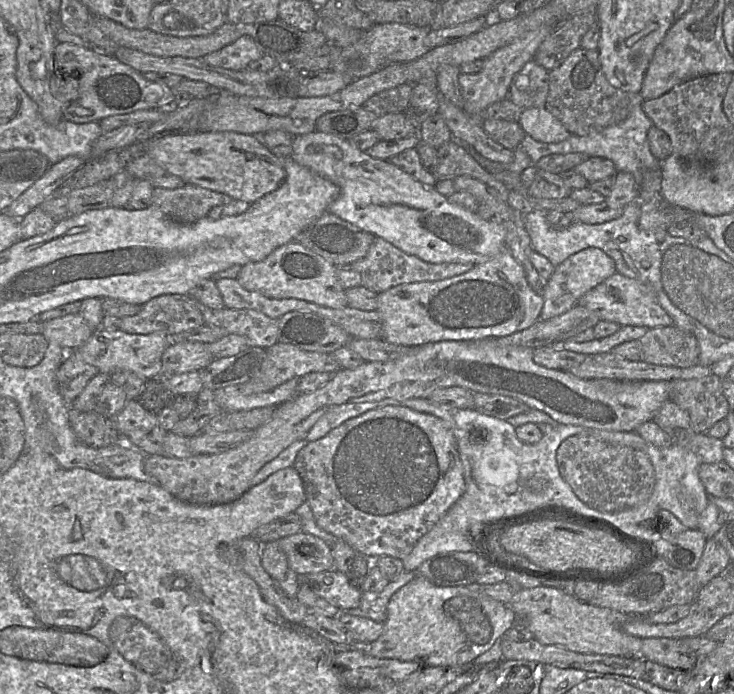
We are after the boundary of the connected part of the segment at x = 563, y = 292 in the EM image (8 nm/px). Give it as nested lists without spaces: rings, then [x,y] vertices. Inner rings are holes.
[[[587,248],[570,256],[554,268],[553,274],[544,284],[544,304],[539,320],[548,320],[569,311],[583,295],[616,272],[614,261],[598,248]]]

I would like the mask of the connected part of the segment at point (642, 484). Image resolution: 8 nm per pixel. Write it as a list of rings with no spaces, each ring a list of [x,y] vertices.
[[[589,429],[562,442],[557,452],[563,480],[593,509],[615,512],[646,502],[655,486],[647,442],[636,431]]]

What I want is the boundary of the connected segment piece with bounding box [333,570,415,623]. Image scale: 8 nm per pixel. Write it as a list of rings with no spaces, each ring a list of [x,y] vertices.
[[[403,571],[396,579],[390,581],[380,592],[362,592],[360,604],[356,608],[339,609],[335,616],[343,614],[360,616],[384,623],[387,618],[387,606],[391,596],[415,577],[415,571]]]

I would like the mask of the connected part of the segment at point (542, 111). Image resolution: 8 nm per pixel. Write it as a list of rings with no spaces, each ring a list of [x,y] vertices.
[[[544,107],[524,109],[518,122],[526,135],[546,144],[562,142],[571,135]]]

